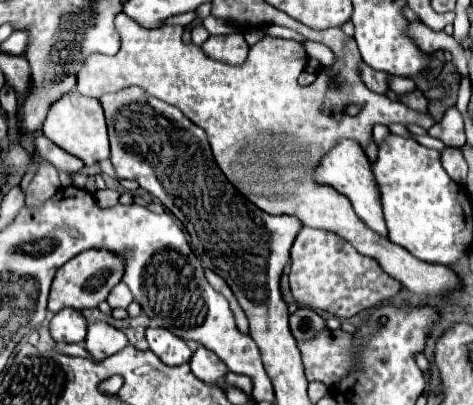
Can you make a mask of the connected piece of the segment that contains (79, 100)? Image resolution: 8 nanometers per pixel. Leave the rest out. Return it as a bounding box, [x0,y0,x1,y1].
[43,89,109,165]

